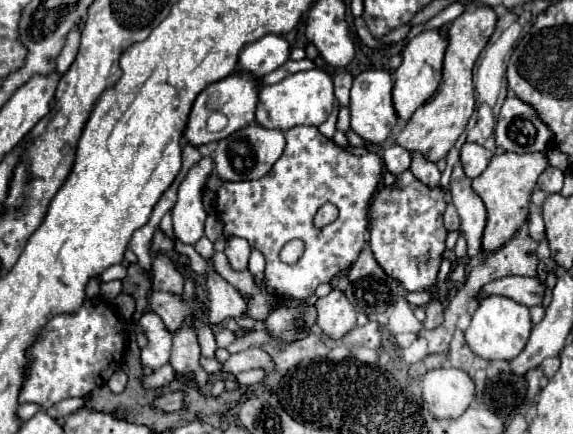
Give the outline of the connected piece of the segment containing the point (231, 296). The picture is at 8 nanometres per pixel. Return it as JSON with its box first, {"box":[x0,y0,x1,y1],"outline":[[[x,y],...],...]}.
{"box":[206,258,254,328],"outline":[[[212,258],[206,260],[206,292],[208,292],[208,324],[216,326],[224,322],[226,318],[234,318],[240,326],[252,328],[254,320],[242,316],[246,310],[244,298],[230,286],[216,270],[212,264]]]}

